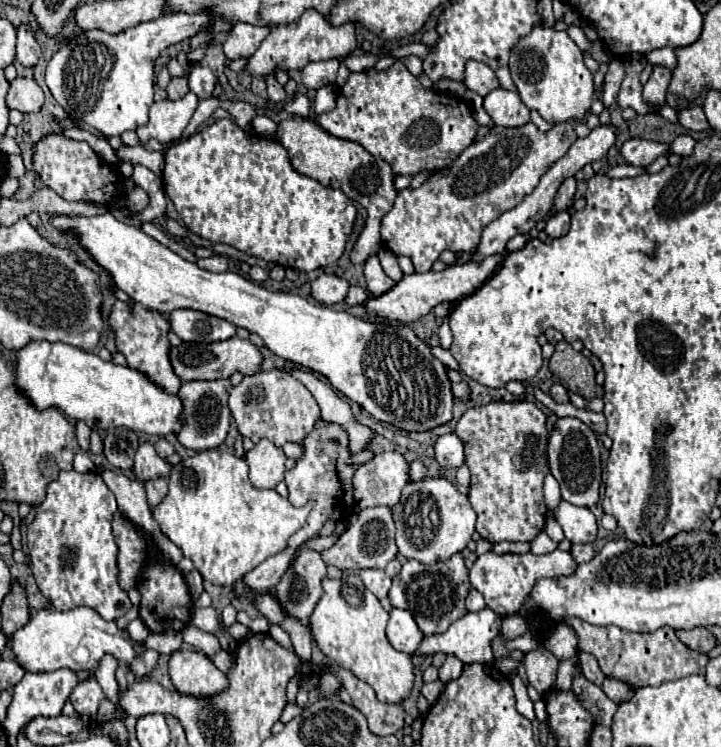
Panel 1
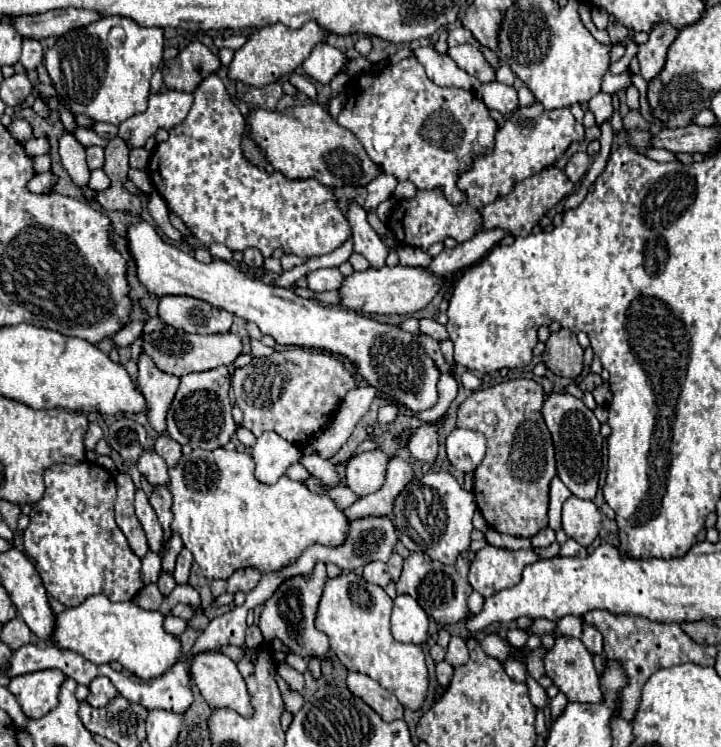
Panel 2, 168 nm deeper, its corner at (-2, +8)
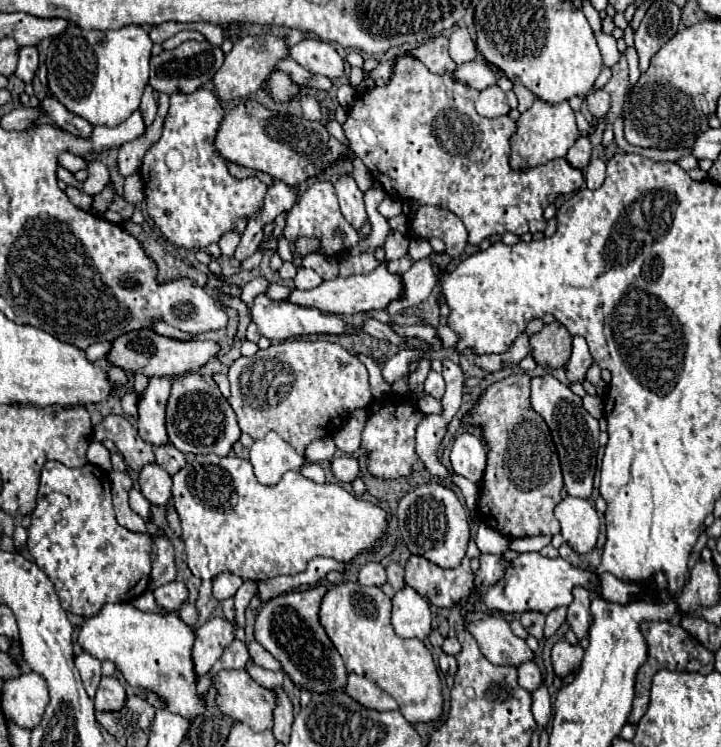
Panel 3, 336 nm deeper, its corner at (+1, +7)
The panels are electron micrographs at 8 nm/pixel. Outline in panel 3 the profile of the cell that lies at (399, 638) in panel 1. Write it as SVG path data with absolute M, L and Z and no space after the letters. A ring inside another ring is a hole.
M403 587L393 597L391 625L395 633L403 639L409 639L409 637L425 639L431 631L429 603L413 589Z

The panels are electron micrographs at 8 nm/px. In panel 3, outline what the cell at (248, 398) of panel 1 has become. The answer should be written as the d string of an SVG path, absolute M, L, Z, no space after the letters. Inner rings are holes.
M289 339L281 343L271 343L269 349L265 351L259 349L253 357L239 357L229 367L229 383L231 383L229 403L237 413L241 431L249 433L253 439L261 439L269 431L275 431L301 455L311 441L335 435L337 429L343 425L343 421L347 421L347 417L355 409L359 407L367 409L373 403L365 365L337 343L329 343L323 339L317 341Z

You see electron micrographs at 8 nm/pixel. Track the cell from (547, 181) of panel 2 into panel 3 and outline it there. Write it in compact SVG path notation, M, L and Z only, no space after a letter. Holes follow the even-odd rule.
M403 57L395 65L395 73L387 85L375 87L355 99L343 123L351 151L365 163L371 177L377 179L389 195L415 199L421 205L437 205L455 213L469 231L469 243L479 245L491 235L511 231L515 235L545 231L543 211L559 195L569 195L581 189L583 177L565 159L553 159L547 165L515 173L509 167L509 137L515 131L515 121L507 115L487 119L475 111L477 91L457 83L451 75L431 73L419 59Z

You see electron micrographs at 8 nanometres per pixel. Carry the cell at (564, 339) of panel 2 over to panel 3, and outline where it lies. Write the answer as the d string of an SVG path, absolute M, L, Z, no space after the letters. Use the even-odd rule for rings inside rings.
M553 321L531 337L531 355L545 369L565 367L571 357L571 339L569 331L559 321Z

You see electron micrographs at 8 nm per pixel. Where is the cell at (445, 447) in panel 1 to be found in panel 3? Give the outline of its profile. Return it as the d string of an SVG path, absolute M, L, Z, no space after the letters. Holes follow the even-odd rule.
M465 431L455 437L451 447L451 465L453 471L473 483L481 481L481 473L485 469L485 449L477 435Z

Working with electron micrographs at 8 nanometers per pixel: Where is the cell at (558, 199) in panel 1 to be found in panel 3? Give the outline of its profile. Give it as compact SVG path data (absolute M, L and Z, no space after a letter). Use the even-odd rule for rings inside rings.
M579 137L575 141L575 145L569 149L565 159L569 161L571 167L585 169L589 165L589 161L591 161L591 143L589 143L589 139L587 137Z

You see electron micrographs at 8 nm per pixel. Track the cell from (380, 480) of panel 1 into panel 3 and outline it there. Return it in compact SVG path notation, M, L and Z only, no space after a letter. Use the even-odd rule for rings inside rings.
M339 457L331 463L331 471L333 475L339 479L339 481L347 481L347 483L353 483L355 479L361 477L361 471L359 471L359 461L355 457Z

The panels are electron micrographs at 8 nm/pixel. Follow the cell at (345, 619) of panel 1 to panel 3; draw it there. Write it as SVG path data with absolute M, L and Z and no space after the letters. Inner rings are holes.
M343 581L343 583L333 585L325 593L325 597L321 601L321 609L319 609L321 625L327 631L331 643L335 645L339 655L343 657L345 667L347 667L349 673L363 675L369 681L373 681L377 687L387 691L399 703L399 711L403 713L403 717L409 723L435 721L443 711L441 709L443 707L443 697L441 697L441 681L439 681L433 657L427 651L427 647L423 645L423 641L397 637L393 627L391 627L389 617L391 617L391 599L379 587L363 587L363 585L353 583L353 581Z

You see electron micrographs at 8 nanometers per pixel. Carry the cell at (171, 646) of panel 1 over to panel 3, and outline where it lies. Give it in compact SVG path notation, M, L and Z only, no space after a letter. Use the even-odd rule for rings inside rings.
M191 603L181 605L179 617L181 617L187 625L195 625L195 621L197 621L197 609L195 609L195 605L191 605Z

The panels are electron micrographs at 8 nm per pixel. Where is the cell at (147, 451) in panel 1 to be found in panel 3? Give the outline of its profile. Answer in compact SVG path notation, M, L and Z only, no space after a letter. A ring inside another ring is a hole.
M149 463L139 473L141 493L155 505L165 505L171 497L171 475L157 463Z

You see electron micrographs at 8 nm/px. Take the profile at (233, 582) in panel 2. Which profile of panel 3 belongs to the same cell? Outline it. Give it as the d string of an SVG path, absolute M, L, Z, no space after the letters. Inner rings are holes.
M221 573L215 577L213 581L213 595L223 601L223 599L229 599L237 593L237 589L243 585L243 579L233 575L233 573Z

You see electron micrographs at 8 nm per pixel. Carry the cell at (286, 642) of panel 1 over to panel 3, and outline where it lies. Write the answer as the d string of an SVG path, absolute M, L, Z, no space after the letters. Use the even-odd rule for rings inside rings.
M349 673L345 691L347 691L355 701L359 701L361 705L365 705L367 709L375 709L375 711L395 711L395 709L399 709L399 707L397 707L397 701L395 701L389 693L385 693L383 689L379 689L379 687L377 687L373 681L369 681L367 677Z

